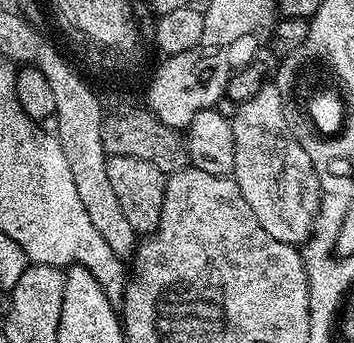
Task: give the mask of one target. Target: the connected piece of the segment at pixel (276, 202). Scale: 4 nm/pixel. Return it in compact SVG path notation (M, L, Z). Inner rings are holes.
M266 84L258 88L253 98L235 107L230 118L234 132L232 174L242 196L246 196L246 204L250 204L250 212L254 212L254 217L258 219L258 224L262 224L262 228L266 228L266 232L270 232L274 240L282 240L282 244L299 247L312 235L312 226L319 212L322 178L317 171L317 163L313 155L298 143L289 119L284 119L284 104L286 104L286 98L279 94L278 88L273 84Z

